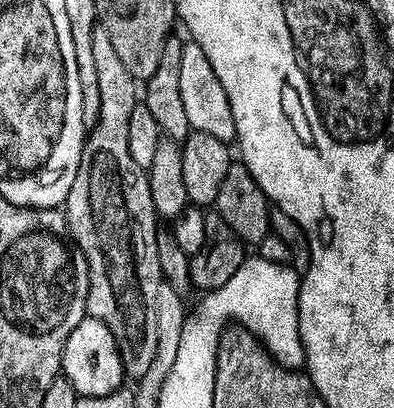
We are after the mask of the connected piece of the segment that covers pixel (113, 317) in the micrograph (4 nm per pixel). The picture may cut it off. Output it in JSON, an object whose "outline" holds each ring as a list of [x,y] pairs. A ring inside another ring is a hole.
{"outline":[[[100,24],[93,29],[91,53],[95,59],[95,72],[99,76],[99,116],[97,117],[97,123],[88,131],[85,147],[81,149],[81,163],[77,169],[75,184],[71,184],[71,192],[65,197],[63,213],[69,225],[70,239],[76,242],[77,247],[85,253],[85,259],[89,265],[89,295],[85,305],[88,317],[95,320],[103,320],[103,324],[107,324],[107,328],[111,328],[111,336],[115,336],[115,344],[119,348],[119,356],[123,360],[123,368],[126,375],[130,379],[139,380],[147,372],[147,368],[151,368],[151,360],[155,360],[155,340],[157,339],[157,333],[155,332],[155,292],[163,281],[161,269],[159,268],[159,252],[157,251],[157,235],[159,233],[157,225],[159,225],[159,219],[157,217],[157,209],[153,207],[153,201],[151,200],[149,175],[146,171],[139,168],[139,164],[135,164],[135,160],[131,160],[131,151],[129,151],[127,145],[127,131],[129,131],[131,112],[139,105],[138,83],[131,76],[131,72],[127,72],[127,68],[123,65],[123,60],[119,60],[111,40],[107,37],[107,32]]]}

